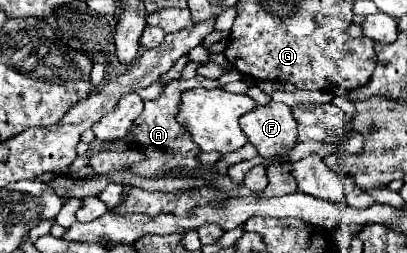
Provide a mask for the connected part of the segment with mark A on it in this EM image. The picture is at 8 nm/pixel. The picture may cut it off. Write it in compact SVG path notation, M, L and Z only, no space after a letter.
M194 76L190 80L174 80L167 85L162 96L156 100L146 100L144 102L144 112L142 116L136 120L136 126L132 126L132 134L134 134L134 146L145 152L148 160L144 162L136 162L132 164L132 172L140 174L140 176L176 176L174 170L178 168L198 168L200 162L196 160L196 154L200 152L198 146L192 142L192 138L188 138L188 134L184 134L184 130L180 130L180 124L174 120L176 110L180 104L180 94L188 88L222 88L230 93L246 94L246 91L252 87L244 81L237 81L221 85L217 80L210 80L204 76Z

